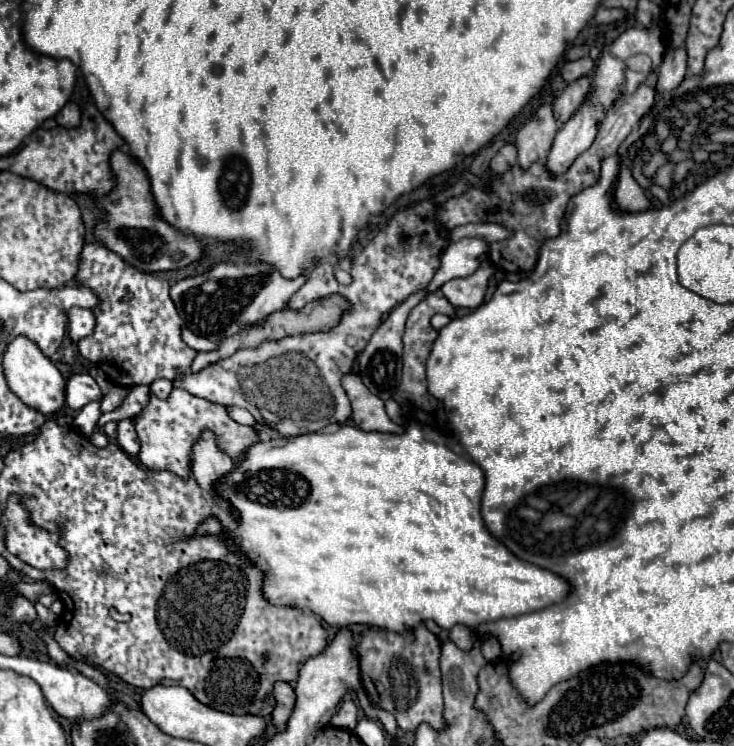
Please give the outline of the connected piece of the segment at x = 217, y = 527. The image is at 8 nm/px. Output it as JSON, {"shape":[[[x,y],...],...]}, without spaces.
{"shape":[[[207,518],[207,520],[197,528],[199,534],[217,534],[217,532],[221,532],[221,530],[223,530],[223,526],[221,526],[221,522],[219,522],[217,518]]]}

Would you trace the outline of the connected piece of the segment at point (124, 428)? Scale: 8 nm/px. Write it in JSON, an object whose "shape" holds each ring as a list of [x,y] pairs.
{"shape":[[[121,420],[117,428],[117,444],[131,456],[135,458],[139,454],[139,438],[135,434],[135,426],[131,420]]]}

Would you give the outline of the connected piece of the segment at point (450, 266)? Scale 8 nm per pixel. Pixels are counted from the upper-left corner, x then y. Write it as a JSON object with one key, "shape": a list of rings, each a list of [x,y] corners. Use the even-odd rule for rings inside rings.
{"shape":[[[463,238],[459,242],[451,242],[441,256],[441,266],[435,278],[429,282],[427,292],[435,292],[453,278],[471,276],[487,256],[487,250],[489,244],[481,238]]]}

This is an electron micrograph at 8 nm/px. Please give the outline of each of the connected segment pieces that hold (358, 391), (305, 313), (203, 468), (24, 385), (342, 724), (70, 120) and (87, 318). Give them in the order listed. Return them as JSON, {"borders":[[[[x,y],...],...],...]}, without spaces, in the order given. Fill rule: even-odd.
{"borders":[[[[357,374],[343,378],[343,390],[353,406],[353,420],[361,430],[379,430],[387,434],[403,434],[405,430],[389,420],[383,408],[383,400],[371,394]]],[[[331,294],[327,298],[319,298],[315,302],[309,302],[305,308],[301,310],[281,310],[281,312],[275,312],[271,314],[261,326],[249,326],[247,330],[241,330],[239,334],[233,334],[231,338],[225,338],[221,344],[219,344],[219,350],[213,350],[213,352],[199,352],[197,358],[193,360],[193,366],[191,370],[193,372],[199,372],[203,370],[205,366],[213,364],[213,362],[219,362],[227,356],[231,356],[233,352],[241,350],[241,348],[255,348],[259,346],[261,342],[265,340],[281,340],[285,336],[297,336],[297,334],[307,334],[307,332],[327,332],[331,328],[335,328],[341,320],[341,316],[349,310],[349,304],[347,300],[341,296],[341,294]]],[[[205,430],[203,436],[199,438],[199,442],[195,442],[195,446],[193,446],[193,476],[195,476],[197,484],[211,496],[211,500],[223,512],[237,518],[237,510],[213,490],[215,482],[219,482],[219,478],[227,476],[233,470],[233,466],[235,466],[233,460],[217,448],[213,432]]],[[[19,336],[9,344],[5,358],[3,358],[5,376],[9,382],[9,388],[31,408],[43,412],[43,414],[61,414],[65,410],[65,380],[61,372],[55,368],[55,364],[41,354],[41,350],[29,342],[27,338]]],[[[349,698],[339,706],[337,714],[331,718],[331,724],[337,726],[337,728],[353,730],[357,726],[357,720],[359,720],[359,706],[353,698]]],[[[67,102],[67,106],[63,106],[63,110],[59,110],[59,114],[55,116],[55,122],[63,128],[75,128],[79,126],[79,106],[75,102]]],[[[71,308],[71,310],[67,310],[67,326],[69,326],[71,340],[77,342],[93,332],[95,316],[87,308]]]]}

